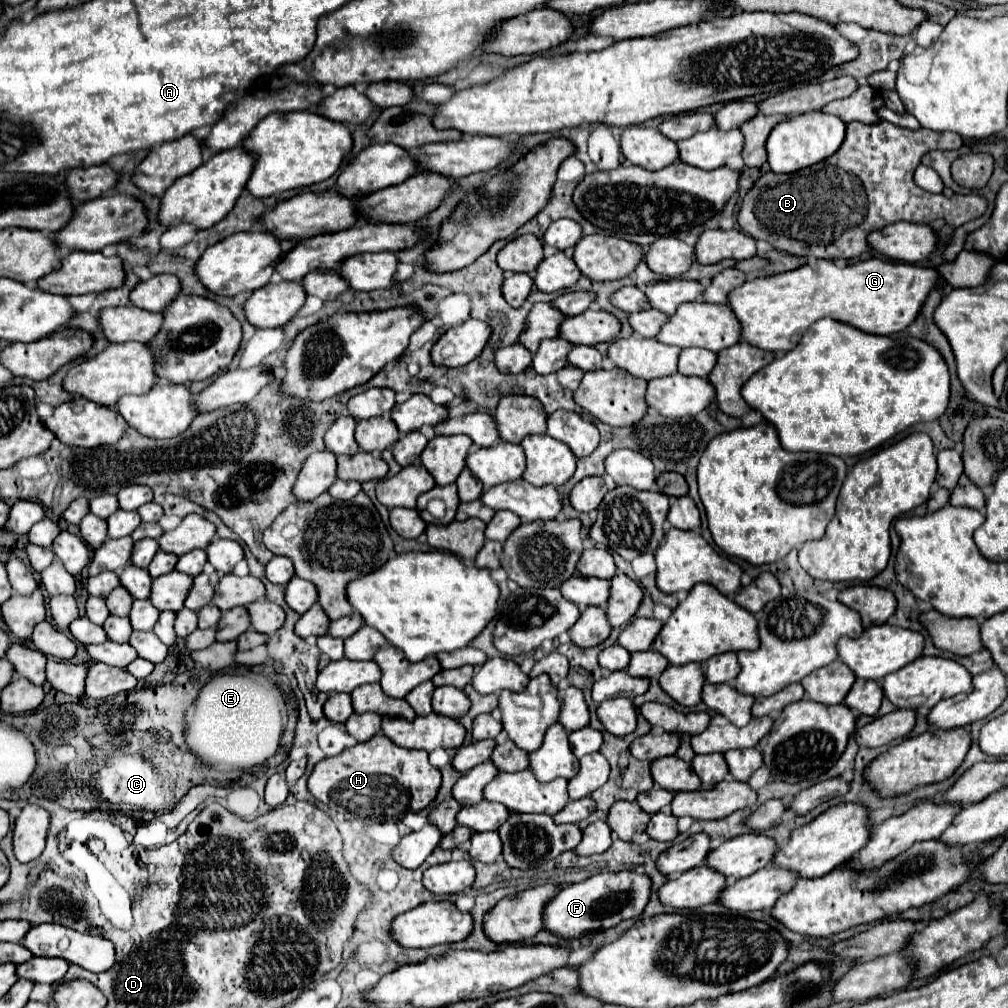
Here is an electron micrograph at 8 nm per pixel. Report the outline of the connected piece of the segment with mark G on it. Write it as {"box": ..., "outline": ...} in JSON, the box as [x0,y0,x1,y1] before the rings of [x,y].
{"box":[728,259,938,351],"outline":[[[866,259],[858,261],[846,267],[838,267],[832,261],[818,261],[816,267],[798,267],[794,271],[786,271],[784,275],[772,275],[768,279],[754,279],[746,281],[742,287],[730,291],[728,295],[728,307],[732,309],[734,317],[740,323],[740,337],[752,347],[758,347],[762,351],[790,351],[800,343],[802,333],[806,327],[810,327],[814,321],[830,317],[840,323],[846,323],[850,327],[856,327],[864,333],[872,335],[890,335],[906,329],[912,319],[916,319],[928,291],[938,283],[938,271],[910,265],[910,263],[894,263],[894,261],[882,261],[882,259]]]}

